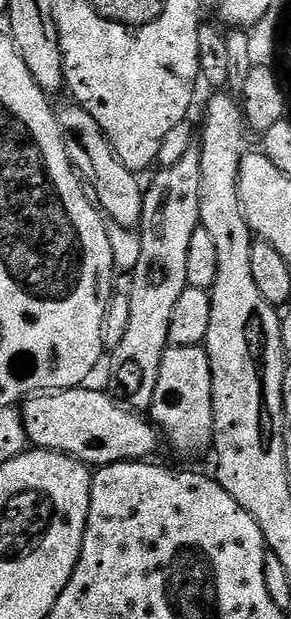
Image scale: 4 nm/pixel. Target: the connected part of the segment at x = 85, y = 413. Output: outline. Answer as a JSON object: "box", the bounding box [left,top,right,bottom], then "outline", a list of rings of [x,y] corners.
{"box":[21,388,161,467],"outline":[[[87,388],[44,391],[26,398],[21,412],[28,442],[37,449],[75,457],[88,467],[154,458],[155,448],[161,445],[161,434],[154,424],[124,407],[110,392]]]}

